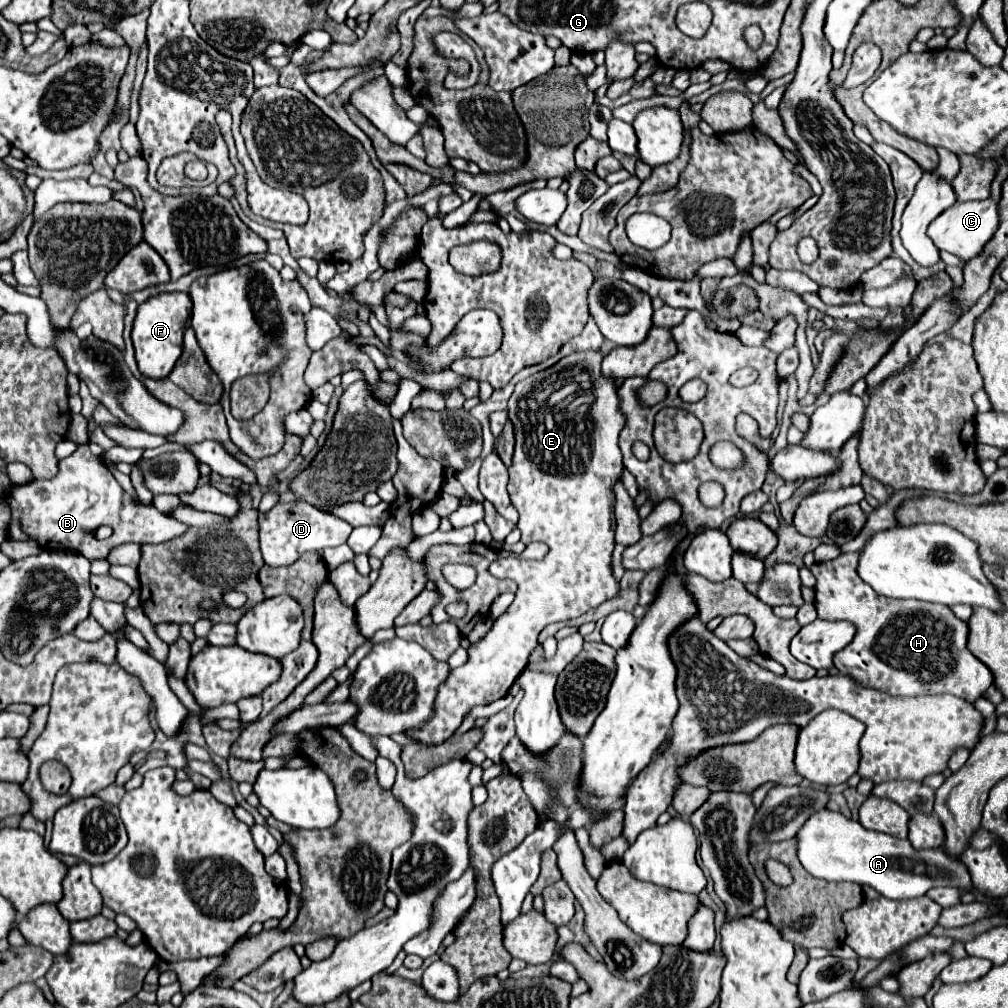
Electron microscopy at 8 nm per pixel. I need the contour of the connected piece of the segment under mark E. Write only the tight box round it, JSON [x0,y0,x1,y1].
[412,351,624,745]

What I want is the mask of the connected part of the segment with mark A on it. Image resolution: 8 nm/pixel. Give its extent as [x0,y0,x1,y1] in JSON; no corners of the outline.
[796,807,972,899]

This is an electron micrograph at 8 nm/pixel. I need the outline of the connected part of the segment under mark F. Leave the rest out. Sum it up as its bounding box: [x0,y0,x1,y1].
[132,293,192,381]

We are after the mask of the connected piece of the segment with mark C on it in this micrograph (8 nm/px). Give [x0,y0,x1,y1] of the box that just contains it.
[928,197,998,261]

